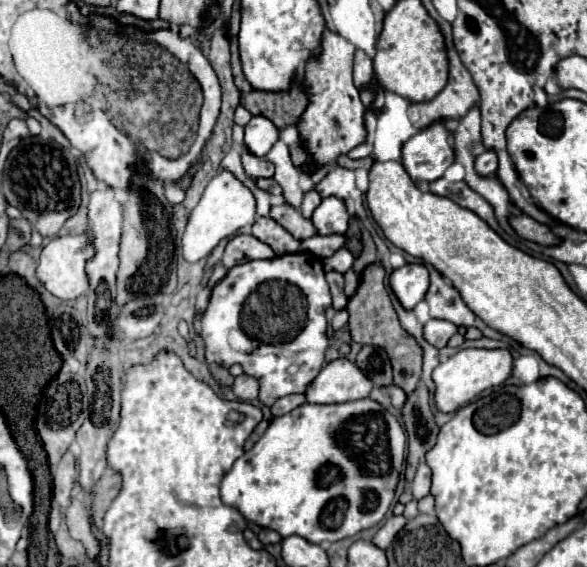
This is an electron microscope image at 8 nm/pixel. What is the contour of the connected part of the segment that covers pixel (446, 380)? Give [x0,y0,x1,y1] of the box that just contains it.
[432,348,512,412]

